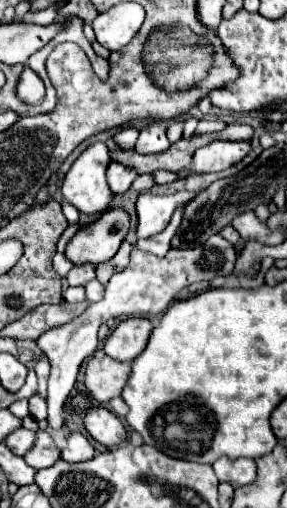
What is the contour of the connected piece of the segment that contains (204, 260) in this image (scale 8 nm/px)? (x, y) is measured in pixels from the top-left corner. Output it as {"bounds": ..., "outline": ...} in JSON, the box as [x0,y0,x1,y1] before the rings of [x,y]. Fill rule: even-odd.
{"bounds":[36,235,236,429],"outline":[[[220,235],[208,237],[208,241],[204,245],[198,245],[194,249],[170,249],[164,257],[156,257],[152,253],[146,253],[146,251],[132,247],[128,267],[124,271],[116,273],[108,281],[102,301],[92,303],[80,317],[72,319],[66,325],[60,325],[60,327],[46,331],[36,341],[36,345],[46,353],[46,357],[50,359],[50,365],[52,365],[50,379],[48,379],[48,397],[46,397],[50,427],[54,427],[54,429],[62,427],[62,423],[64,423],[64,417],[62,417],[64,401],[76,383],[82,361],[86,357],[90,357],[98,347],[98,327],[102,323],[106,323],[114,317],[120,317],[120,315],[130,317],[130,315],[164,313],[168,309],[168,305],[172,303],[172,299],[182,289],[186,289],[190,283],[210,281],[216,275],[222,275],[222,277],[232,275],[234,263],[236,263],[234,247]]]}

